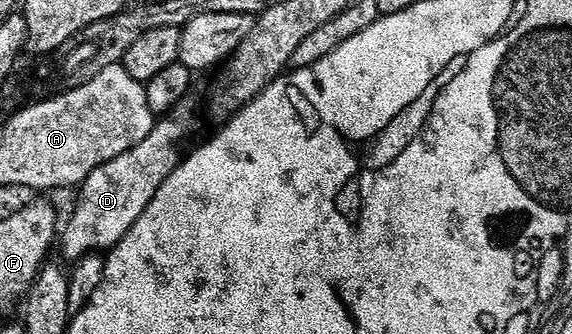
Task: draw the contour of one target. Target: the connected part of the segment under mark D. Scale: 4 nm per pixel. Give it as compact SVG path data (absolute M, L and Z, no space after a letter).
M179 100L169 113L161 119L155 120L152 131L142 143L136 143L136 147L124 151L124 155L116 155L116 159L96 167L92 171L92 175L88 175L88 179L82 182L77 190L77 193L79 192L78 206L75 207L70 222L67 225L65 222L60 233L60 249L62 245L62 253L70 260L70 263L76 263L82 257L89 257L99 251L113 249L120 243L120 239L124 239L124 235L128 235L128 231L136 223L136 219L140 219L140 215L144 215L148 203L152 203L152 199L164 183L164 179L168 179L170 172L178 166L180 153L174 150L174 145L180 144L198 125L197 119L194 118L194 105L186 100Z

